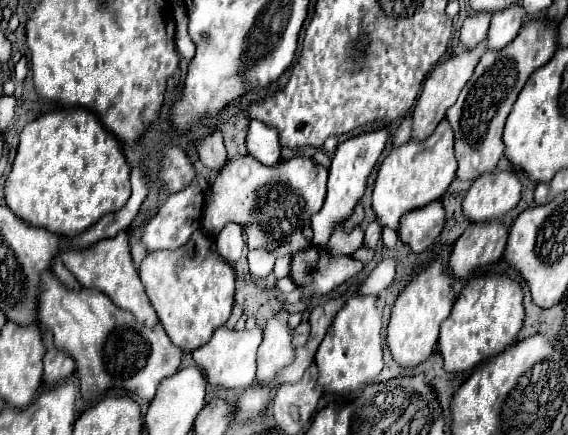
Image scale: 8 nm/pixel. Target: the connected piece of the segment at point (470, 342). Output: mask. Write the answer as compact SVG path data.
M501 274L473 278L457 298L451 316L441 324L439 350L445 358L445 370L471 372L483 360L501 354L517 340L517 334L523 326L523 318L523 290L519 282Z

